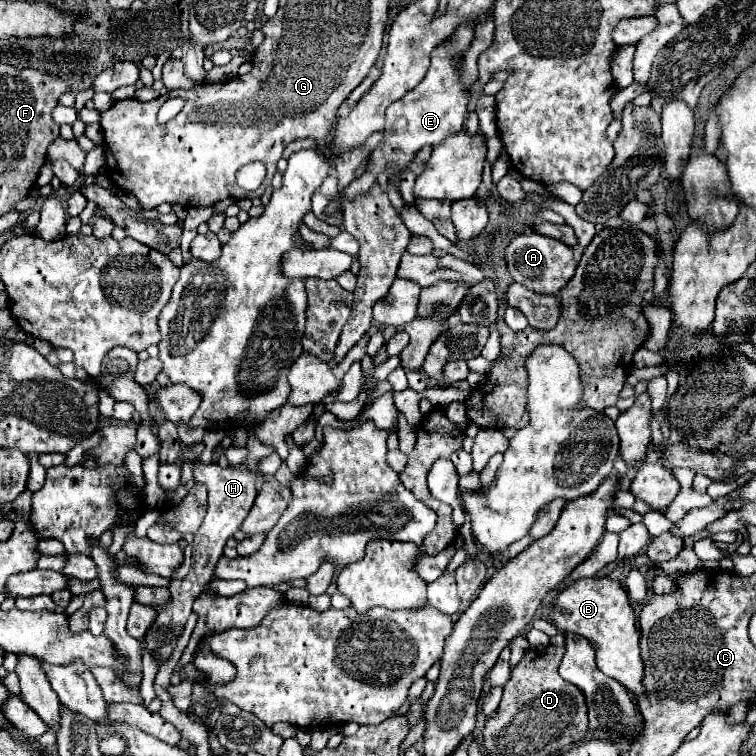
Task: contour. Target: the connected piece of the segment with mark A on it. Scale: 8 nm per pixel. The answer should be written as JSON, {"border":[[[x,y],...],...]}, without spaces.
{"border":[[[519,234],[515,236],[509,246],[505,248],[505,258],[513,258],[513,262],[507,262],[507,270],[513,278],[513,282],[523,284],[525,288],[537,292],[537,294],[551,294],[557,296],[559,290],[571,280],[577,268],[577,258],[571,246],[563,244],[561,240],[547,238],[543,234]]]}

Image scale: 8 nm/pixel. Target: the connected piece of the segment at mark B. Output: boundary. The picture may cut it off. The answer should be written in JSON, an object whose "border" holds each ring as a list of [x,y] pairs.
{"border":[[[585,578],[559,590],[553,600],[551,620],[561,632],[575,632],[591,642],[597,652],[597,668],[621,682],[635,696],[647,694],[643,686],[643,660],[639,650],[641,632],[635,626],[635,612],[621,582],[607,578]]]}

